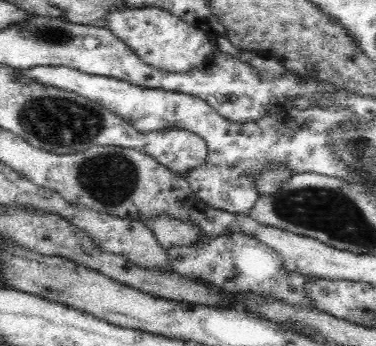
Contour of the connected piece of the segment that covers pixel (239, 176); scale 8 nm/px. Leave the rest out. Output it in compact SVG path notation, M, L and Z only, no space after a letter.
M38 66L18 71L18 76L46 84L48 87L76 93L96 102L132 124L132 127L142 134L172 128L185 129L202 137L209 153L206 161L186 171L184 175L171 172L174 176L184 178L192 193L213 209L232 214L248 214L258 198L252 175L256 175L260 169L264 169L264 165L270 163L283 163L294 174L312 171L320 175L339 177L344 183L354 186L358 184L358 180L348 172L346 164L342 160L336 160L328 146L328 127L340 125L356 117L352 110L342 106L326 109L312 106L306 110L287 107L286 110L282 109L256 121L236 123L222 117L208 102L199 97L167 92L163 89L144 89L114 77L90 75L73 68Z

